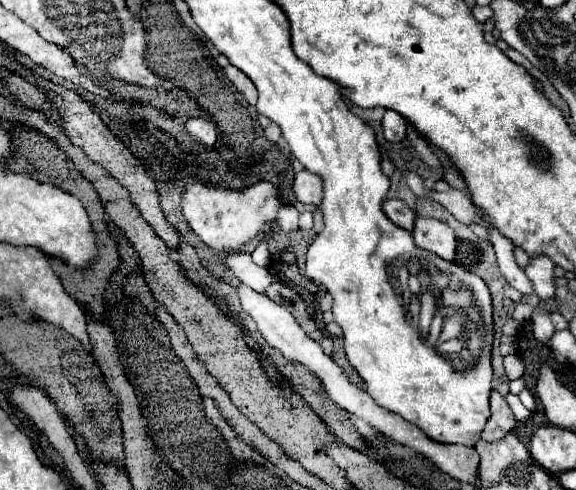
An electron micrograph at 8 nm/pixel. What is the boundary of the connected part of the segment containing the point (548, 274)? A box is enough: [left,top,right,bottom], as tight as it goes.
[524,254,556,298]

